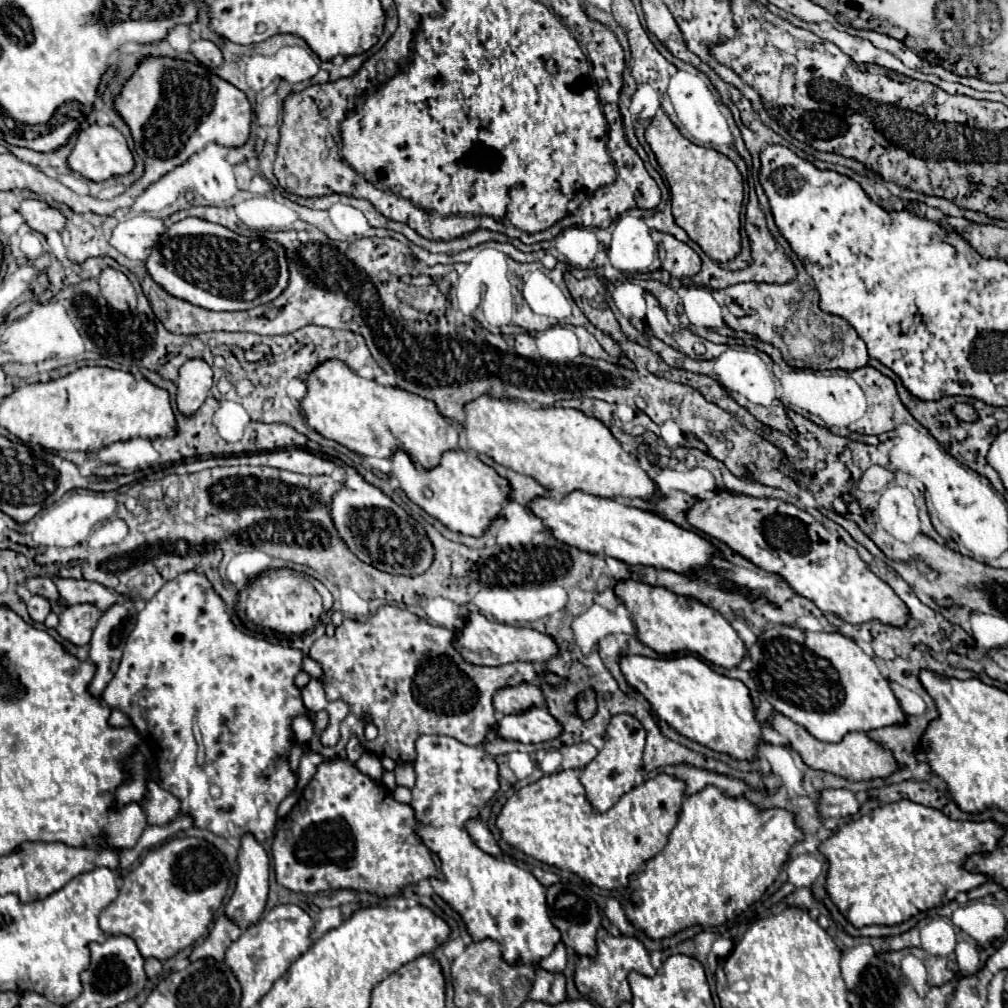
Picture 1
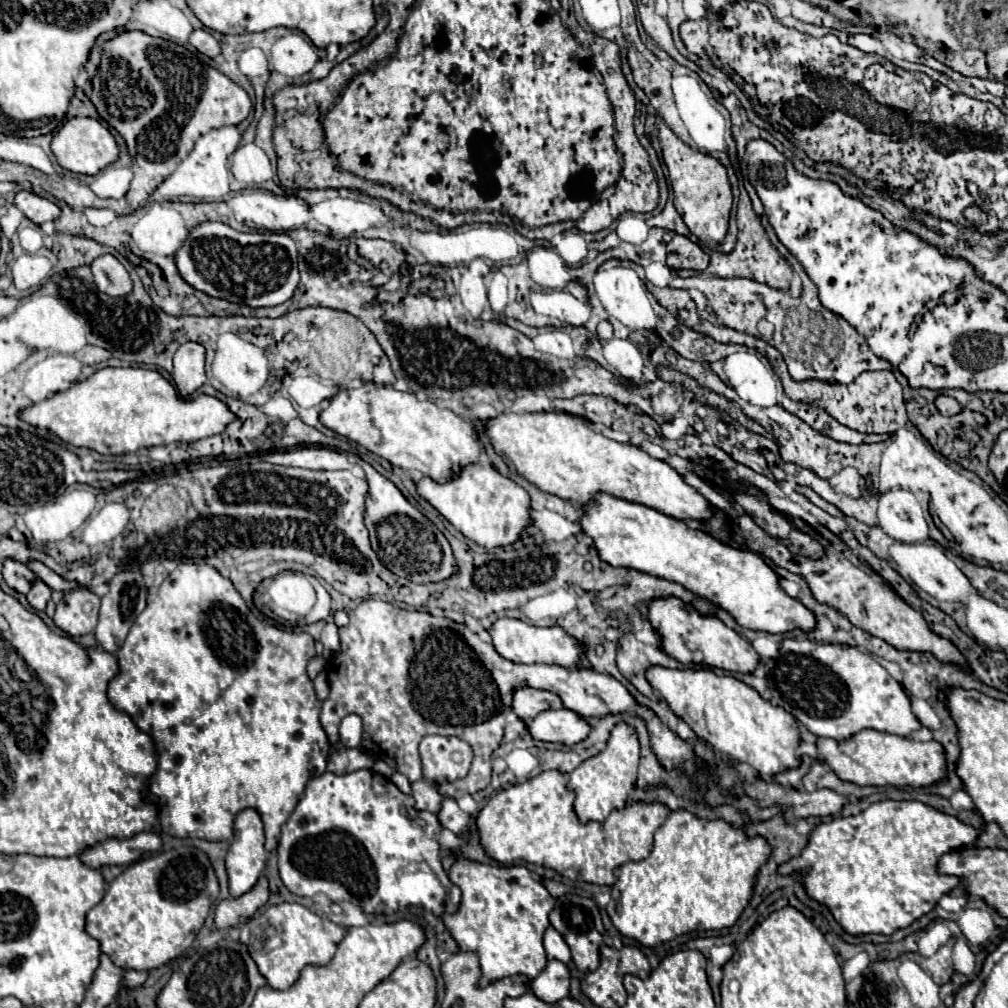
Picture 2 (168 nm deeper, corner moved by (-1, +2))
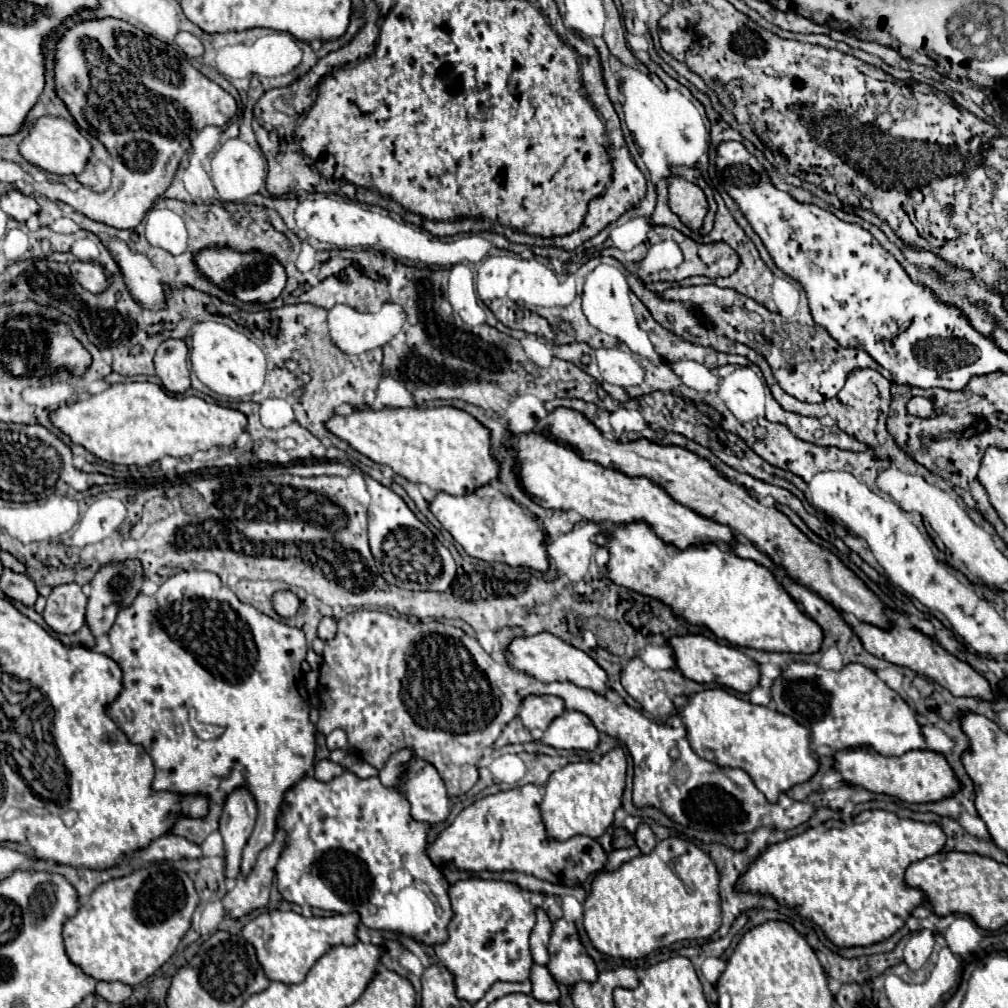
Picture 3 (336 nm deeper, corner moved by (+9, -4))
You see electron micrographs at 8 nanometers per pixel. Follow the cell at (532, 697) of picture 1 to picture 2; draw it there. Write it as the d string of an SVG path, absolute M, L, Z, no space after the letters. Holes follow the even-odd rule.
M520 687L514 691L512 697L512 711L524 721L530 721L532 717L536 717L536 713L544 709L560 709L560 707L562 707L560 697L542 689Z

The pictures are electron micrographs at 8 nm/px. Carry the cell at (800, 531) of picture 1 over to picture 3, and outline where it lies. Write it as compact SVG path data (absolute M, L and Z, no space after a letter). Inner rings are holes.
M860 623L858 627L854 627L854 633L862 639L862 645L872 655L876 655L880 659L886 659L886 661L890 661L894 665L908 667L918 675L922 673L924 677L928 677L928 679L936 681L938 685L942 685L944 689L948 689L954 697L976 697L976 699L984 699L984 701L994 699L988 681L980 673L976 673L968 663L960 661L952 653L944 651L944 647L940 647L940 643L932 641L930 637L926 637L924 633L920 633L916 629L904 629L900 625L892 625L892 629L882 631L882 629L874 627L874 625Z

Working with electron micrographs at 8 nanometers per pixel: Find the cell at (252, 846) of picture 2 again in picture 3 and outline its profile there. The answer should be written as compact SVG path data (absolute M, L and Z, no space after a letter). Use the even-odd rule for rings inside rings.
M246 787L234 789L220 817L220 833L226 849L226 877L238 877L242 847L246 845L256 823L256 801Z

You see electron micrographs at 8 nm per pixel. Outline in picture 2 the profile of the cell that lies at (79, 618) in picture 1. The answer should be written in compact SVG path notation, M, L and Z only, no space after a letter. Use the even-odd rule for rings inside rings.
M86 587L64 593L64 599L56 607L54 623L70 637L82 637L94 631L98 621L100 597Z

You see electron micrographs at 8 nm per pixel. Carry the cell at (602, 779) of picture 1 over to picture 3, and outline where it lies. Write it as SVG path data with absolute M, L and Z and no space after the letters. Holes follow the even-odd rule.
M622 749L606 753L600 763L568 763L554 771L544 785L544 801L540 805L542 823L548 837L566 841L574 835L598 839L614 823L614 813L622 805L622 791L626 781L626 757Z

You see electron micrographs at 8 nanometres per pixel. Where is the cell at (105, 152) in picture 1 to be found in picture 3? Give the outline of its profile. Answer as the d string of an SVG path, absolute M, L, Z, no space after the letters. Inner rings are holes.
M40 117L36 119L28 137L22 139L20 155L32 165L50 173L80 175L90 157L90 143L80 135L80 131L70 121L60 117Z

